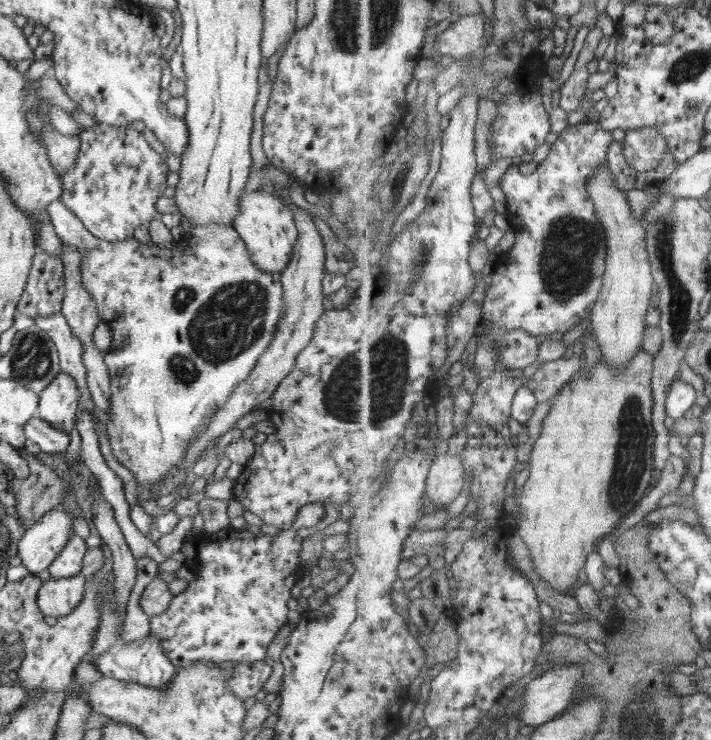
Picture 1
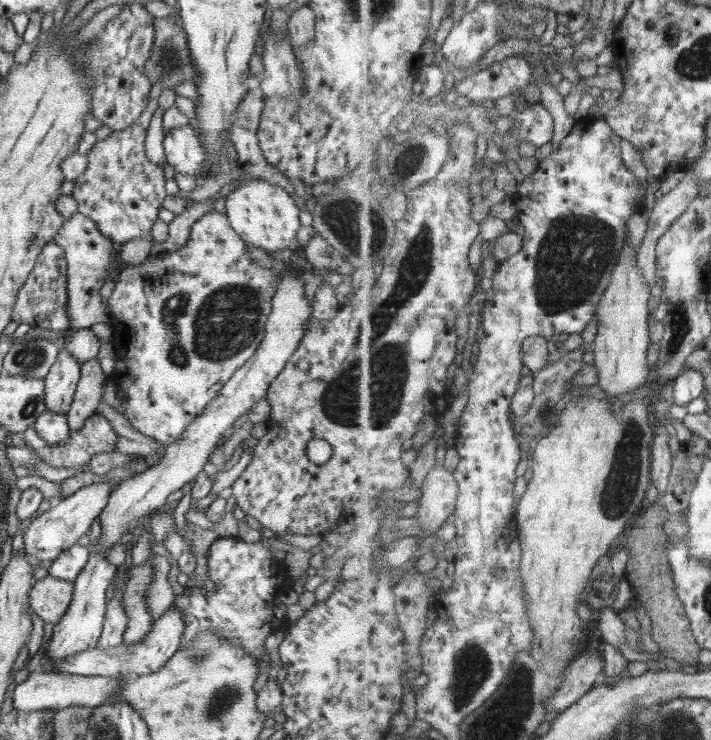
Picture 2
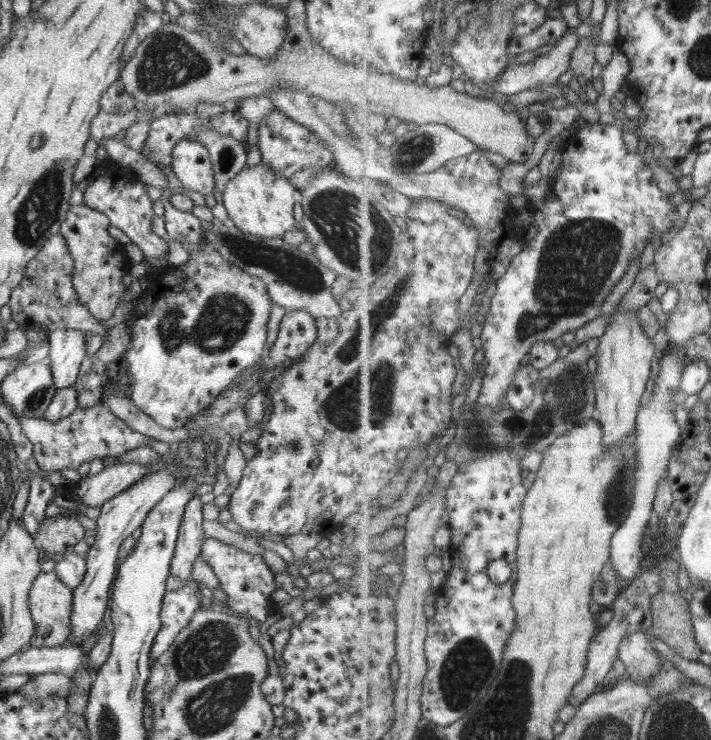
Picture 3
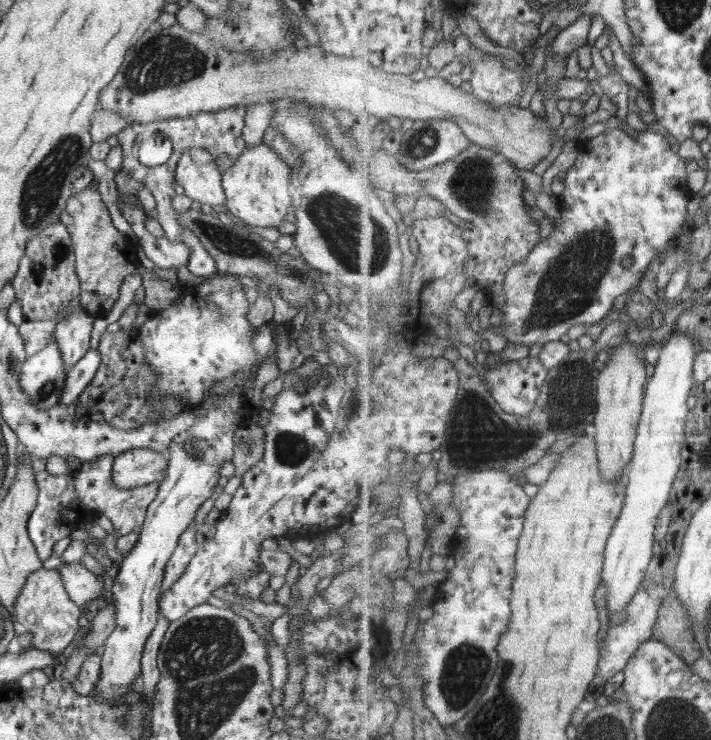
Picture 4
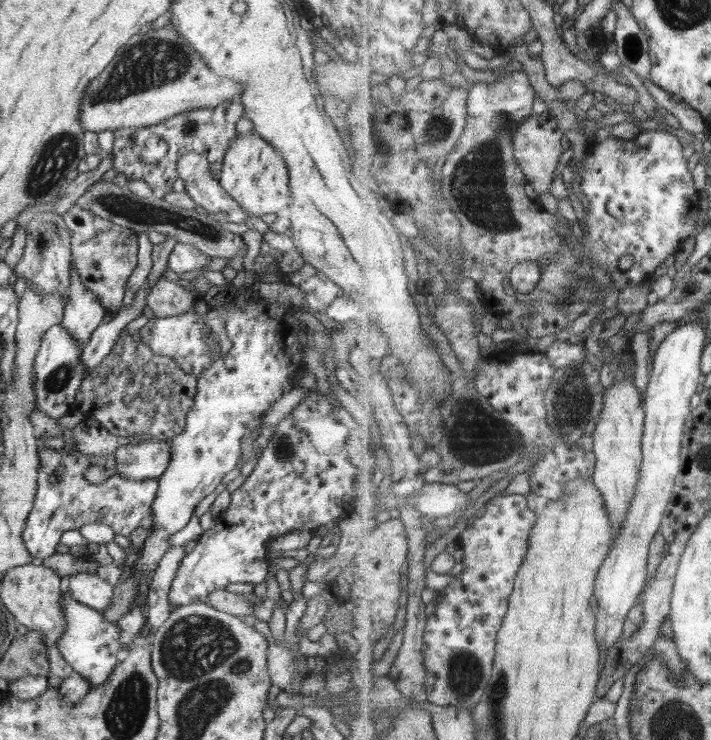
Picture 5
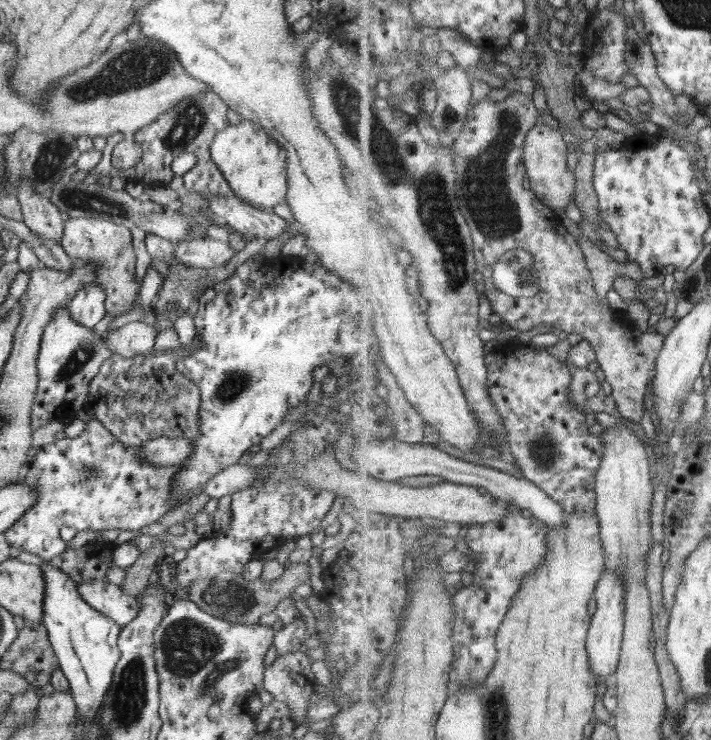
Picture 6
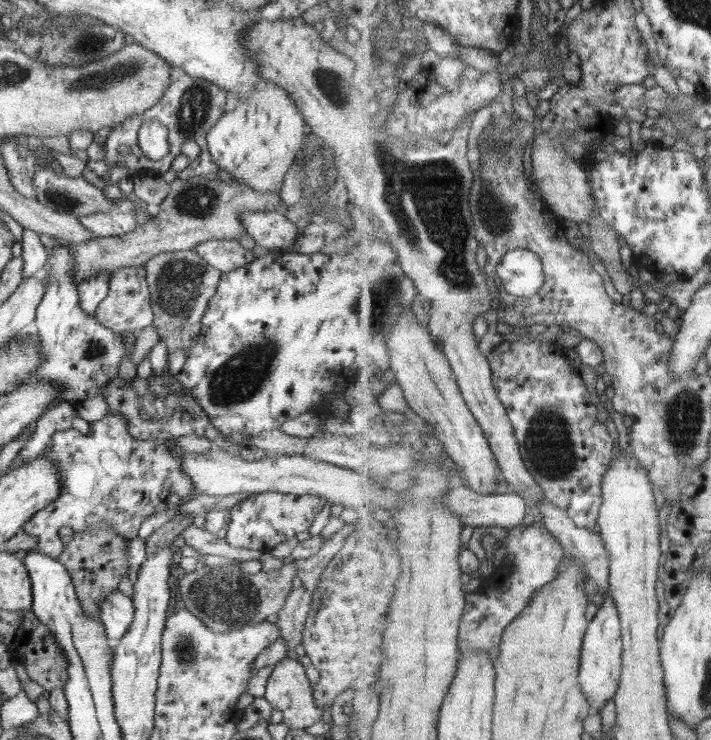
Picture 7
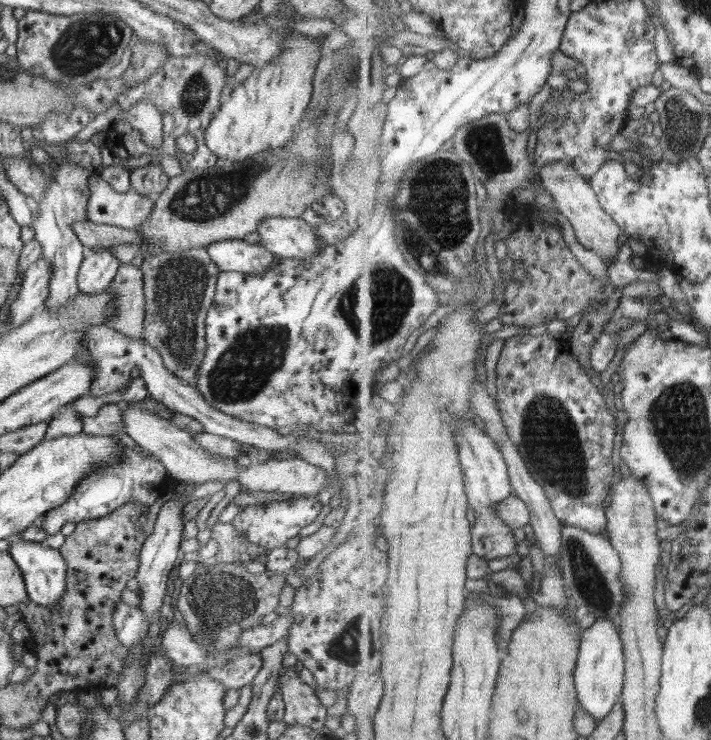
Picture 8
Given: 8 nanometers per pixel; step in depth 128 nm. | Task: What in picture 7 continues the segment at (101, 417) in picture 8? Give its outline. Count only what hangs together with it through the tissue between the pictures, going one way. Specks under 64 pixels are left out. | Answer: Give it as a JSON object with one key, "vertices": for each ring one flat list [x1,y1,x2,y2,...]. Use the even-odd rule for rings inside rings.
{"vertices":[[107,413,101,420,78,424,71,429,56,431,52,436,52,445,46,448,42,456,56,464,61,474,62,490,60,496,52,504,34,514,23,526,22,532,34,538,39,538,38,544,32,551,38,551,52,558,59,558,64,543,59,540,58,530,62,526,70,526,74,532,83,531,87,526,106,521,113,531,127,540,138,537,140,524,152,514,168,508,171,504,179,503,195,492,193,482,184,475,179,458,168,450,159,440,142,440,134,438,127,429,127,420,123,414]]}

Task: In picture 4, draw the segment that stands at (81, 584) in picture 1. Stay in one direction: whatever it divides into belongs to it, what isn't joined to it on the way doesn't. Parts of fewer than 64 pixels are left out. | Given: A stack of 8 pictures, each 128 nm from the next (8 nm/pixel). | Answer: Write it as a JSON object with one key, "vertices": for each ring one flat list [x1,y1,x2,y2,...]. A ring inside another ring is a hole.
{"vertices":[[42,568,31,572,19,593,13,607,14,619,24,631,34,635,32,646,51,652,55,658,60,658,62,654,68,655,72,648,71,642,80,628,78,620,82,609,70,601,58,570]]}

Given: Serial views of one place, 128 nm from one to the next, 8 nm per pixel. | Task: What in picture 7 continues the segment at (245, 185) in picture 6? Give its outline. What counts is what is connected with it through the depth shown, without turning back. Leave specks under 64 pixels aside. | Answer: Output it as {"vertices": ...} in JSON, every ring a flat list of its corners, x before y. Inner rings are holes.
{"vertices":[[266,81,264,84,260,84,258,89,252,91,245,101,240,100,240,105,236,106,234,110,222,113,222,116,206,135,206,146,212,160,220,169,227,170,232,178,246,183,255,191,273,193,274,191,280,192,284,174,297,158,301,145,305,142,307,132,308,127,303,114,290,93,280,85]]}

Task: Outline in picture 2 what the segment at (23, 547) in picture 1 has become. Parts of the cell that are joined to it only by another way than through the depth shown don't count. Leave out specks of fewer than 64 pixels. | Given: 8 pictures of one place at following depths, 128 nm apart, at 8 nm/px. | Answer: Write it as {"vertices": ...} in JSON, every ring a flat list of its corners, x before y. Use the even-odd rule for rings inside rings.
{"vertices":[[112,479,83,486,68,498,54,504,51,509,36,518,32,518,32,522,24,535,25,552,32,562,53,561,62,551,77,544,80,536,88,532,90,524,98,518,107,504,111,490,113,490]]}

